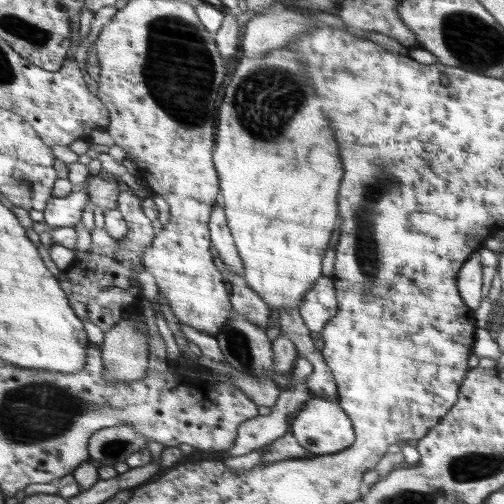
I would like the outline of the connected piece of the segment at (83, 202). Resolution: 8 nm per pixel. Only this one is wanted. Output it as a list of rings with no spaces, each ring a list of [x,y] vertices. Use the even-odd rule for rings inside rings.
[[[88,180],[81,190],[71,192],[65,197],[52,198],[47,202],[47,208],[43,210],[44,222],[52,229],[60,227],[72,227],[81,222],[82,212],[88,209],[89,200]]]

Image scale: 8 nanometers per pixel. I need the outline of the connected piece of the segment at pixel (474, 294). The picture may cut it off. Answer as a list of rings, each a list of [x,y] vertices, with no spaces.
[[[479,251],[473,252],[460,269],[460,296],[472,310],[480,307],[483,299],[481,288],[483,285],[482,261]]]

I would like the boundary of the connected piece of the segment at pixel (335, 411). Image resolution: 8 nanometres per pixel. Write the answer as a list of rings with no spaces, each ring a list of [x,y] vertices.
[[[312,397],[298,411],[290,422],[290,431],[294,439],[310,454],[335,454],[348,449],[355,443],[356,434],[351,417],[331,399]]]

